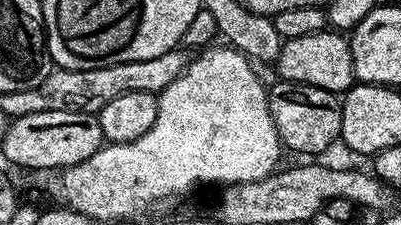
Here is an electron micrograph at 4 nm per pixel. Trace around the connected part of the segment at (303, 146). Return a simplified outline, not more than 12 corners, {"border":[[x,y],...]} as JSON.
{"border":[[277,82],[268,106],[283,145],[314,158],[342,134],[342,102]]}

